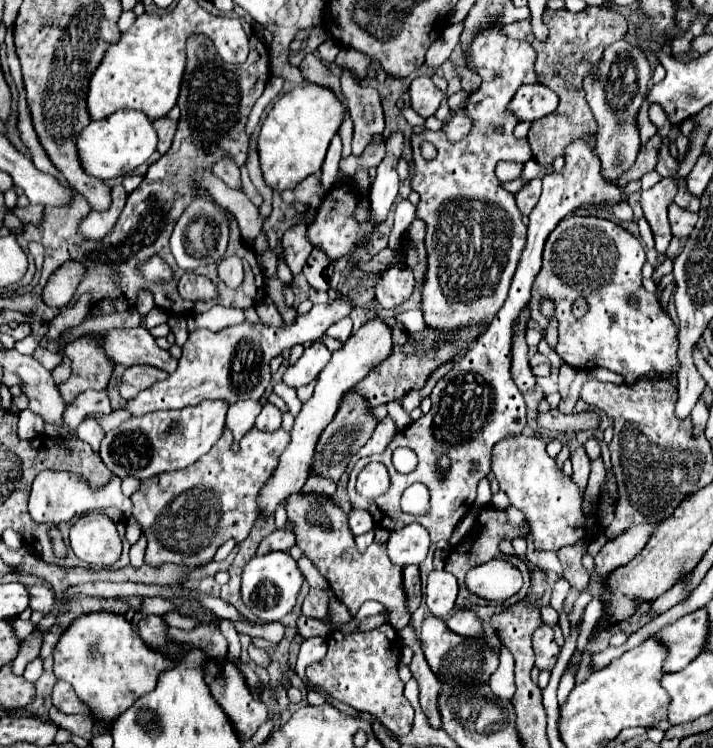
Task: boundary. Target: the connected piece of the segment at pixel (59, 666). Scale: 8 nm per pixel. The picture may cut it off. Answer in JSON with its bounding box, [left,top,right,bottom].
[55,614,173,722]

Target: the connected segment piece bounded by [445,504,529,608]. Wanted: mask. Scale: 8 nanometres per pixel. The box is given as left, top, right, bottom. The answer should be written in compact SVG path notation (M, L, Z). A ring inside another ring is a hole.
M487 504L487 506L483 506L483 508L479 510L477 526L473 526L473 528L475 528L475 530L471 530L471 532L465 536L465 540L459 542L459 544L449 552L449 556L447 556L447 560L445 560L445 570L451 572L451 574L455 574L457 580L459 580L457 608L477 606L477 604L483 604L483 602L485 602L485 600L481 600L479 596L475 596L473 592L469 592L469 588L467 588L467 584L465 584L465 574L467 574L471 568L479 566L479 564L496 558L505 558L505 554L499 550L499 544L501 544L503 540L513 542L513 538L525 536L525 534L529 532L529 524L523 524L523 526L513 526L513 524L509 524L509 520L507 520L507 510L499 510L499 508L491 506L491 504Z

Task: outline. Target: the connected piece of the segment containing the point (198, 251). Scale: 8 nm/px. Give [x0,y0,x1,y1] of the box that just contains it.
[171,200,229,272]

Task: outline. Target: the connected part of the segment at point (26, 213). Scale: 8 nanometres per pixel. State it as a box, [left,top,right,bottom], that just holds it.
[13,205,44,225]

